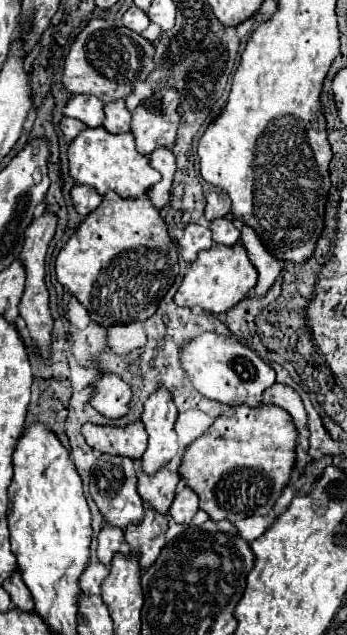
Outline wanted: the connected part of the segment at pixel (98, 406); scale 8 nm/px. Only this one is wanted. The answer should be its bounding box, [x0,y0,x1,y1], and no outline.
[89,373,133,421]

